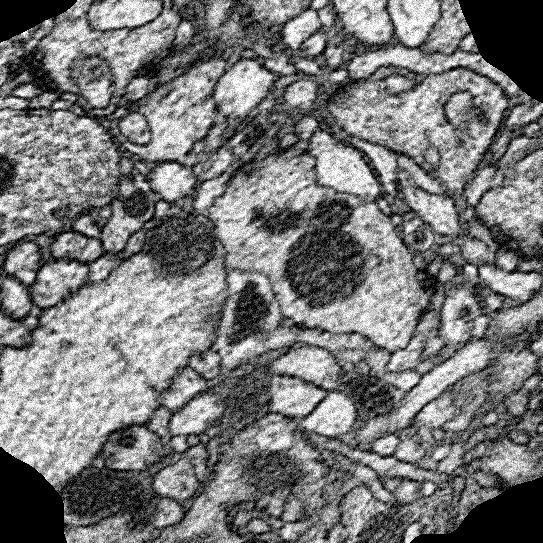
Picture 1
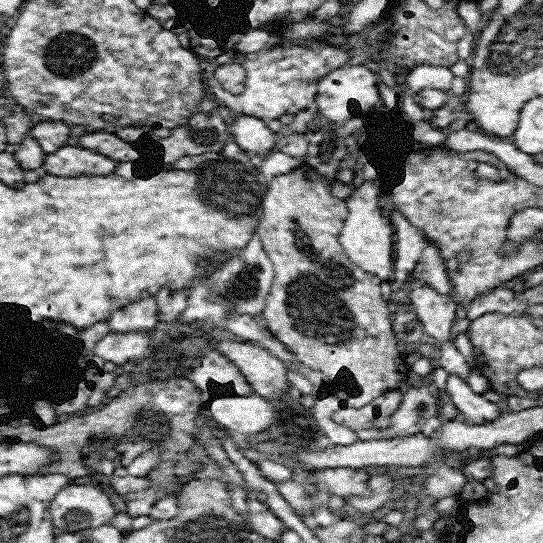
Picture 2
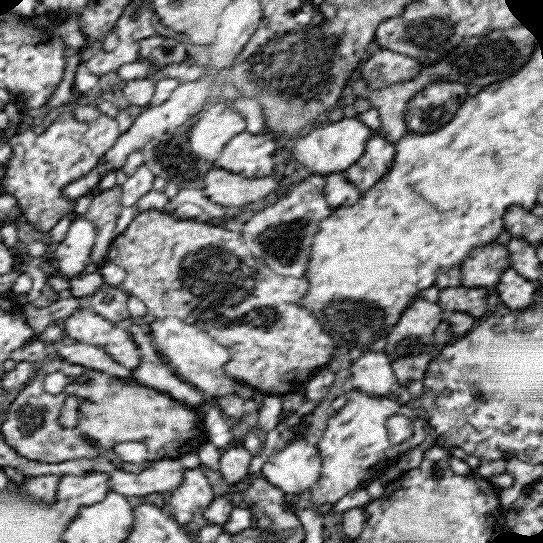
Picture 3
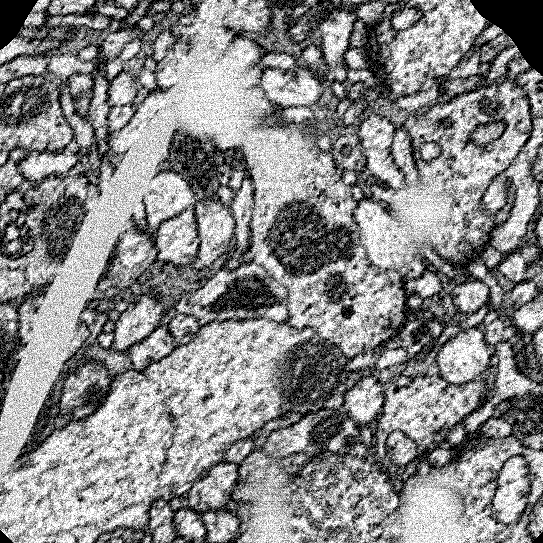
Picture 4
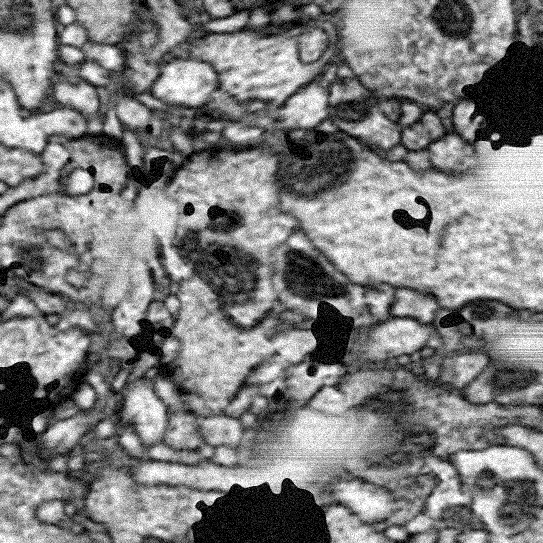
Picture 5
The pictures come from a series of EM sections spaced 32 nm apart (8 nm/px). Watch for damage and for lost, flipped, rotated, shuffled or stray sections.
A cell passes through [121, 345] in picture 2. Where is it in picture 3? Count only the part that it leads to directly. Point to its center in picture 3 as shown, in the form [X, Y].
[332, 147]

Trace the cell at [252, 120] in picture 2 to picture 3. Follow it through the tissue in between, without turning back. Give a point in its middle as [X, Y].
[373, 372]

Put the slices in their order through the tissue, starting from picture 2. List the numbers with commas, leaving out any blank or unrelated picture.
2, 1, 4, 5, 3

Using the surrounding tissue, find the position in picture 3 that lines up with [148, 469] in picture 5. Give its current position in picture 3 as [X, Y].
[70, 196]

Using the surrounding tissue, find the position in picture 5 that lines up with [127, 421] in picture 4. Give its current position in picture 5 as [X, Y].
[472, 270]

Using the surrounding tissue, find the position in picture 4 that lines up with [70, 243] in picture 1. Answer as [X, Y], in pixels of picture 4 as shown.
[251, 486]

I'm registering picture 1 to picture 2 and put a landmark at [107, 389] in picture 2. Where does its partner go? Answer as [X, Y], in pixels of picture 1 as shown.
[205, 460]

